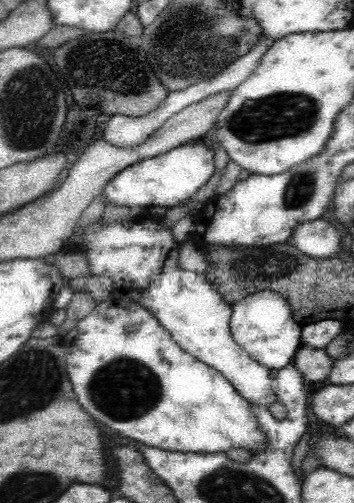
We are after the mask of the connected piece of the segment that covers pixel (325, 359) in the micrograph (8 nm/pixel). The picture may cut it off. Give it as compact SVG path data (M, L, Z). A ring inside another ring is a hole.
M301 345L293 355L293 365L307 381L325 381L331 375L333 359L325 349L313 349Z

